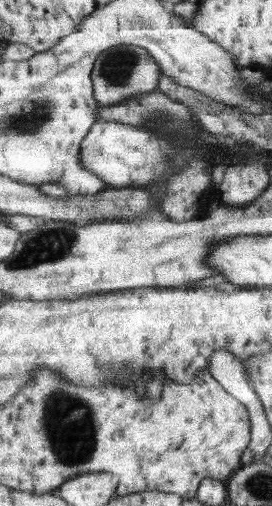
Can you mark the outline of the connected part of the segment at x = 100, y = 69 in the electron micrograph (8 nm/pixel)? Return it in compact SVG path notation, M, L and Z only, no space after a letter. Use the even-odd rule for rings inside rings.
M122 44L105 52L94 66L94 95L101 105L114 105L125 99L155 91L160 86L162 67L142 46Z

